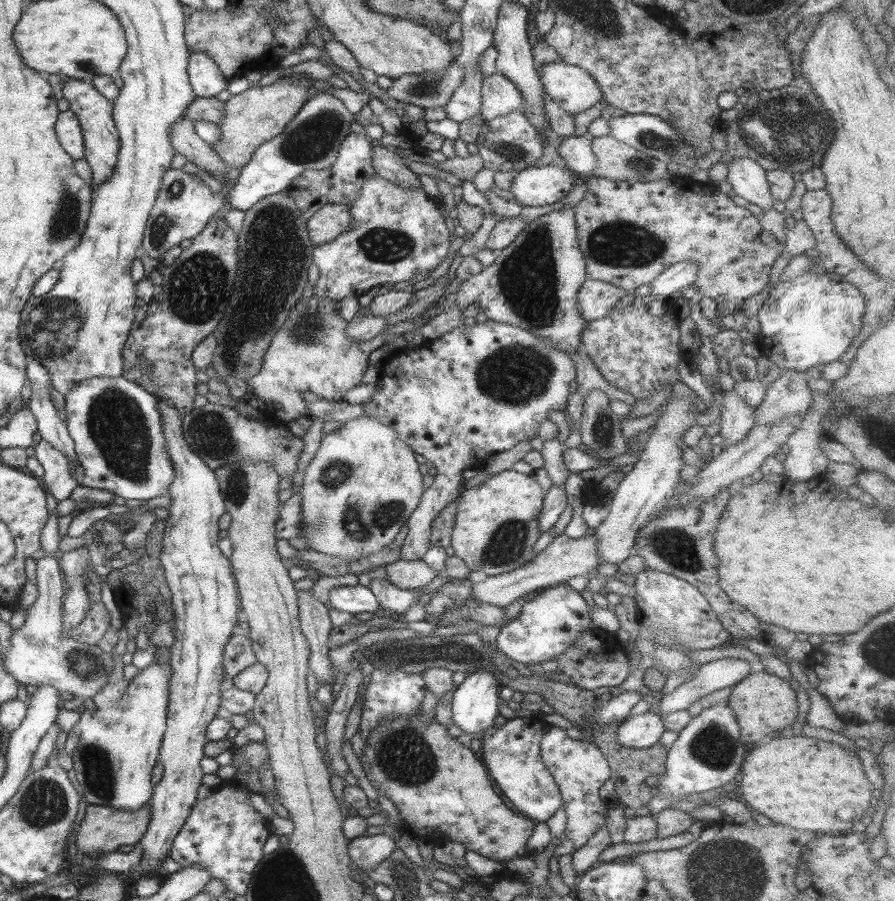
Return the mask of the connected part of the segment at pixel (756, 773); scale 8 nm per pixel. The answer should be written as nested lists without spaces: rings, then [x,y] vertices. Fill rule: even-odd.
[[[794,735],[794,738],[774,738],[746,756],[740,792],[746,804],[778,824],[830,834],[850,831],[854,822],[864,816],[872,800],[872,783],[866,780],[854,753],[832,742]]]

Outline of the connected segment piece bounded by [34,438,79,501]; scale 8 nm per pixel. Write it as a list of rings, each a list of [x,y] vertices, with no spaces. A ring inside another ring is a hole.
[[[37,438],[36,442],[34,456],[44,469],[41,482],[45,491],[50,492],[58,501],[66,500],[79,485],[70,474],[71,468],[67,458],[47,440]]]

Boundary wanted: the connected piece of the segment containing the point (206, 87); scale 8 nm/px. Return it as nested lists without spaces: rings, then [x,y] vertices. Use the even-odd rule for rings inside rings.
[[[192,51],[189,54],[187,73],[197,97],[216,97],[228,84],[228,78],[205,52]]]

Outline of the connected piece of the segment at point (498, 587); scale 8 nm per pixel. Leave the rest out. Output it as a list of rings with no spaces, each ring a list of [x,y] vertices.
[[[564,533],[555,537],[554,540],[524,566],[511,570],[504,574],[497,574],[481,581],[472,583],[473,592],[470,599],[484,601],[503,609],[514,600],[520,599],[524,594],[534,592],[538,588],[552,588],[560,584],[567,584],[570,578],[576,576],[589,576],[592,570],[601,563],[598,554],[597,539],[595,536],[585,536],[573,539]]]

